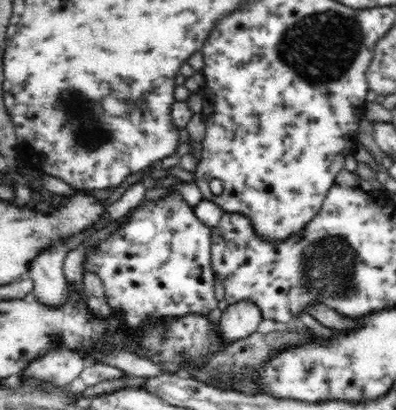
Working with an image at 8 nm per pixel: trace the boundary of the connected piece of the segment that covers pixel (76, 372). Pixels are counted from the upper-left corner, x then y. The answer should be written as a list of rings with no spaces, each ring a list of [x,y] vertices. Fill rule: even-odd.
[[[52,347],[38,359],[29,363],[18,377],[24,379],[38,379],[38,381],[52,381],[53,387],[66,387],[82,373],[89,364],[80,354],[62,347]]]

